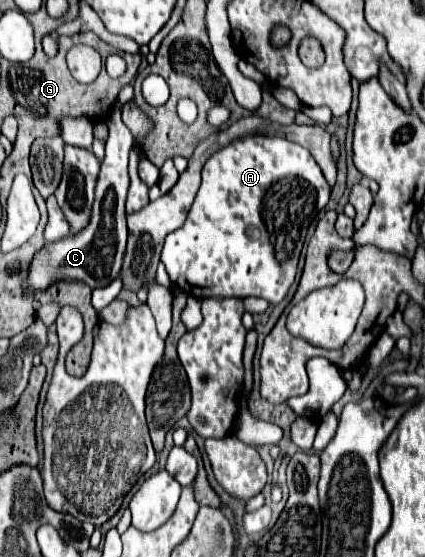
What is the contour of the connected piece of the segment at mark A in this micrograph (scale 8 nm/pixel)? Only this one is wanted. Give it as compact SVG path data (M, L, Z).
M248 135L216 151L202 169L202 185L186 223L172 231L162 249L162 263L172 283L184 293L206 297L262 297L278 305L294 283L300 249L310 221L326 207L330 185L308 149L282 137Z

